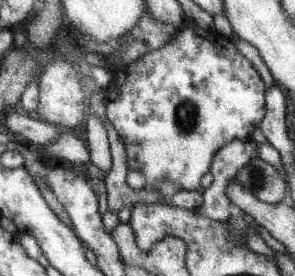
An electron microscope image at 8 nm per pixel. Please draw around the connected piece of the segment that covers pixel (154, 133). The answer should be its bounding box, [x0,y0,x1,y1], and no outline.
[106,28,266,193]

